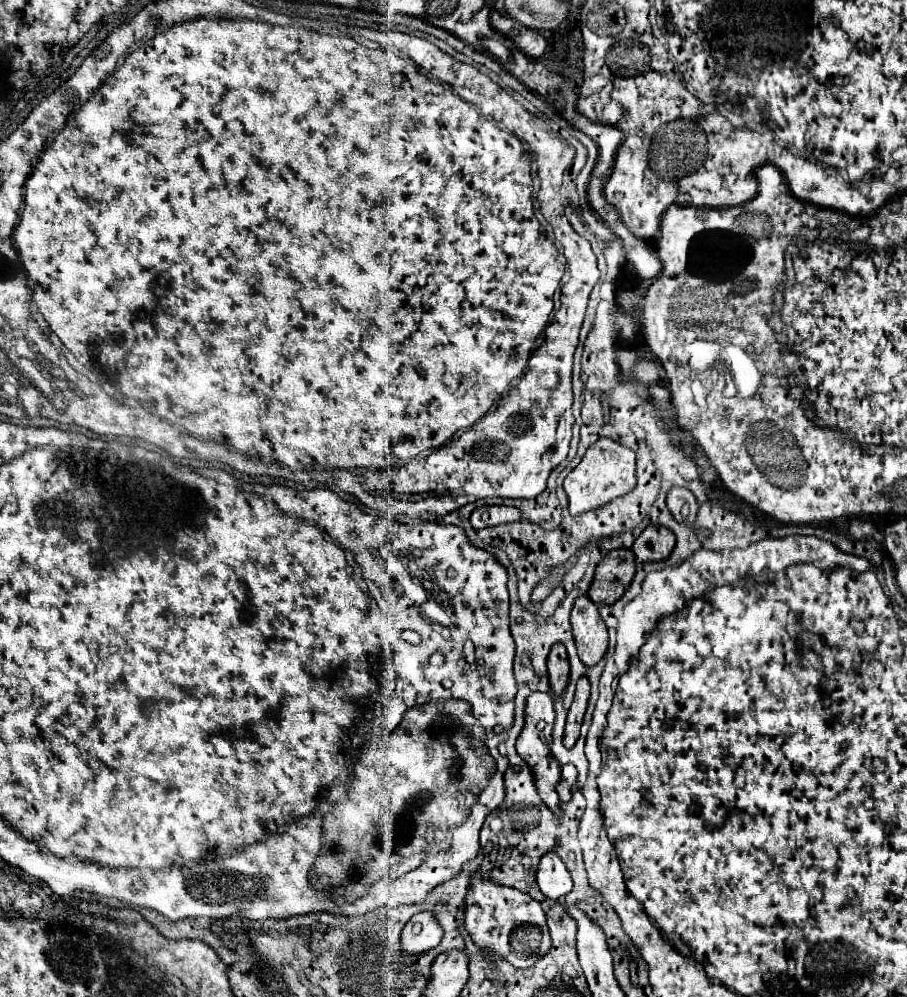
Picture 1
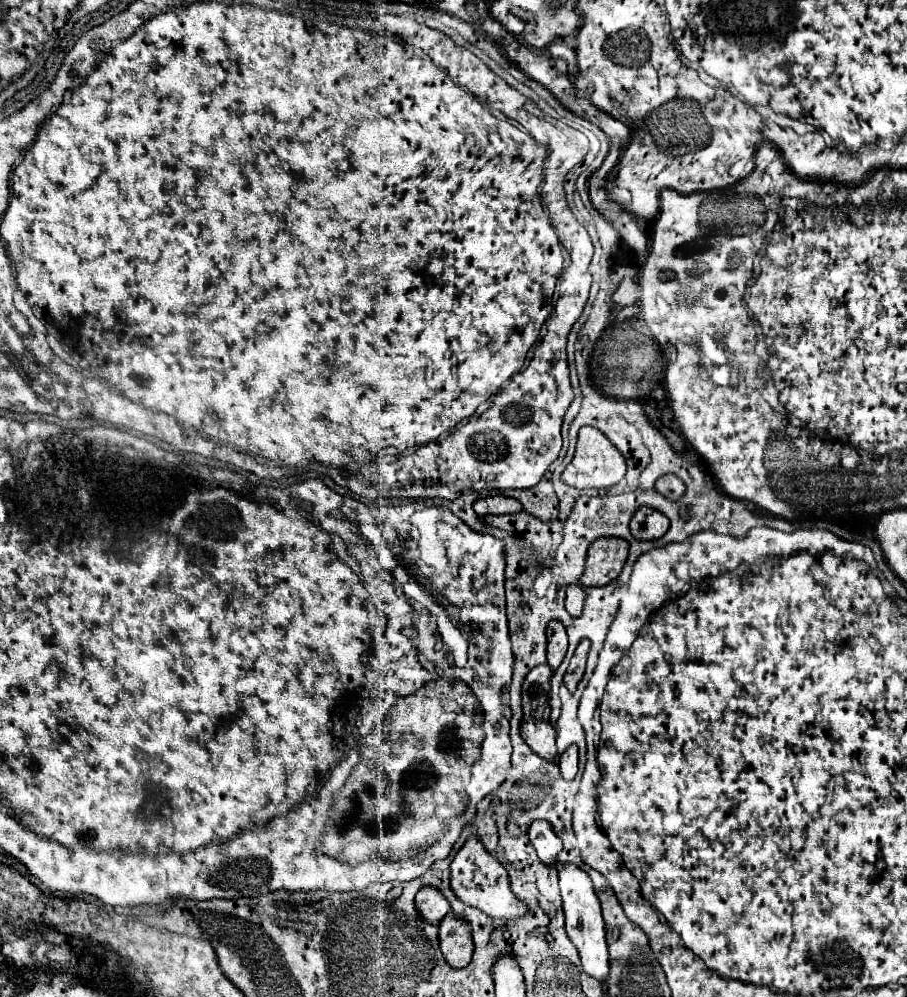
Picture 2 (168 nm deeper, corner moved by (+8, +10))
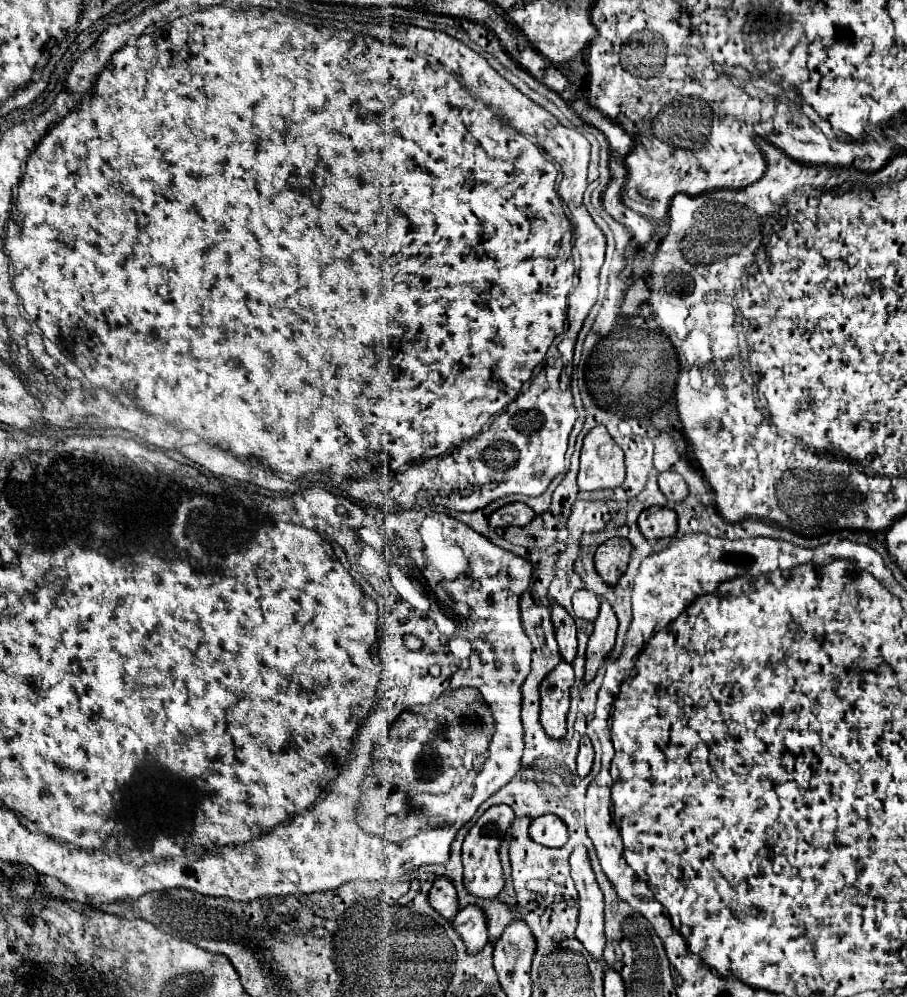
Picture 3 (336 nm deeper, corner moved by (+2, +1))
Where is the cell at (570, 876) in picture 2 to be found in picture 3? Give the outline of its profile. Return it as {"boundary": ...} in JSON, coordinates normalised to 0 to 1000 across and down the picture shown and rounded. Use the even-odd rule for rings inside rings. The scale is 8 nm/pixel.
{"boundary":[[[636,849],[627,861],[630,881],[638,895],[638,921],[636,921],[636,943],[645,949],[654,963],[665,965],[667,935],[665,935],[665,895],[656,885],[645,849]]]}

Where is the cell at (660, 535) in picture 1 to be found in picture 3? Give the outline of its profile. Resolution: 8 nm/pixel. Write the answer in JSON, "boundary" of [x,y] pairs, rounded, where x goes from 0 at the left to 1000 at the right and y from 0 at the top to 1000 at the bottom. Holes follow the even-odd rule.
{"boundary":[[[722,508],[716,512],[709,512],[705,516],[705,532],[713,542],[724,542],[733,538],[742,538],[746,534],[746,518],[738,508]]]}

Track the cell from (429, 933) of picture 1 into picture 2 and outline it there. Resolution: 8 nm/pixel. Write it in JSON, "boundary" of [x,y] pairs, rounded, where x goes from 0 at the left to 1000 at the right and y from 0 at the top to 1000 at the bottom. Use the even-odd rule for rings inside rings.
{"boundary":[[[469,888],[469,890],[462,892],[462,896],[458,900],[458,908],[460,908],[462,916],[475,928],[484,928],[488,924],[488,920],[497,914],[497,908],[488,900],[488,896],[482,890],[475,890],[475,888]]]}

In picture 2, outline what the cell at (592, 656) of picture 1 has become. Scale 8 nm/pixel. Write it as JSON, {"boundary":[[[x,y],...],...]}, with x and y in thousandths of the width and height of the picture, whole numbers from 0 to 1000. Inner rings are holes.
{"boundary":[[[627,587],[625,591],[625,601],[623,601],[623,609],[627,613],[627,617],[641,617],[645,607],[645,593],[641,587]]]}

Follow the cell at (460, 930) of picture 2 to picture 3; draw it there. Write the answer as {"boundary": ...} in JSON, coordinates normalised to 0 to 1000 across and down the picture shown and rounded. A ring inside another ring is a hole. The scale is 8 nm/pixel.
{"boundary":[[[513,909],[504,915],[502,923],[497,925],[499,933],[513,945],[515,957],[528,957],[533,953],[533,949],[539,945],[533,919],[535,917],[526,909]]]}

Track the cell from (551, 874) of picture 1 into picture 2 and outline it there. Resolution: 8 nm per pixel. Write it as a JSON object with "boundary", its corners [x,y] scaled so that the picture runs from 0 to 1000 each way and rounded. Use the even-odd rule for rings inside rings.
{"boundary":[[[592,821],[583,827],[581,838],[583,838],[583,844],[588,846],[592,858],[596,860],[596,864],[601,864],[603,868],[612,866],[612,860],[619,854],[619,842],[612,838],[610,827],[605,823]]]}

